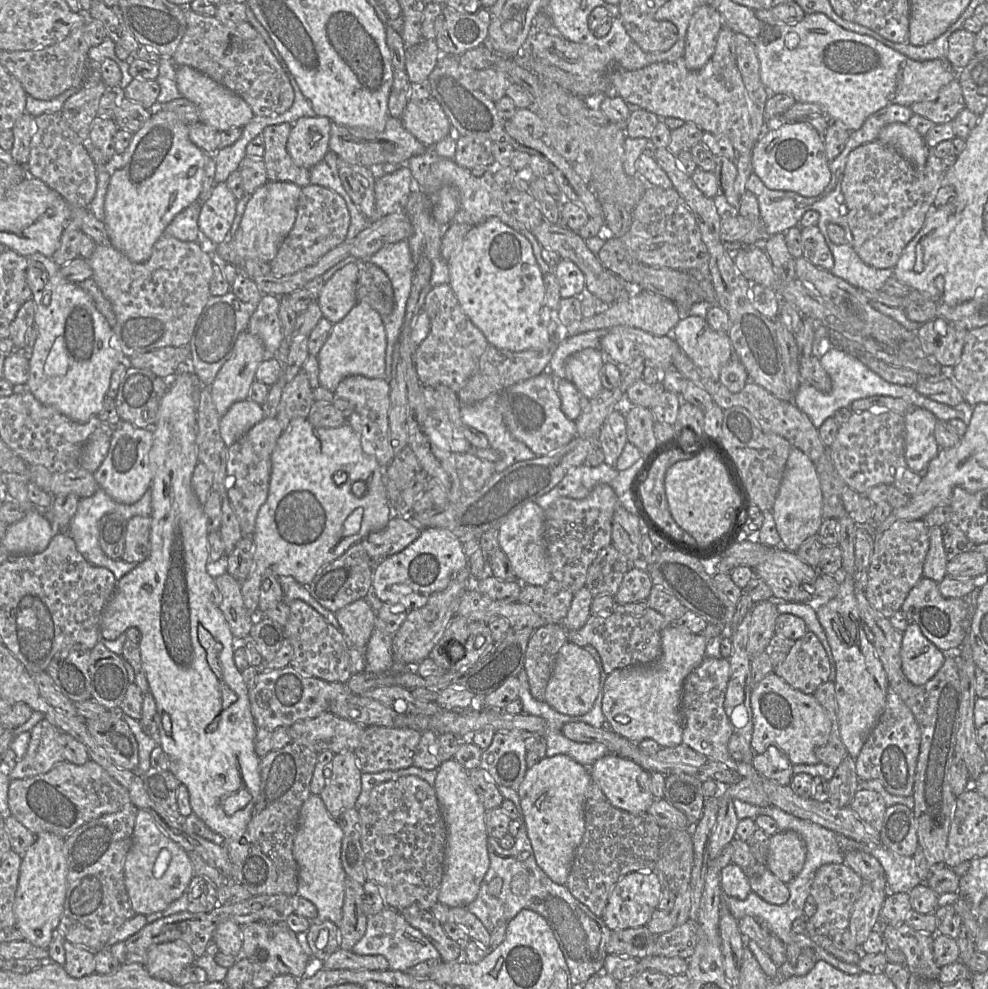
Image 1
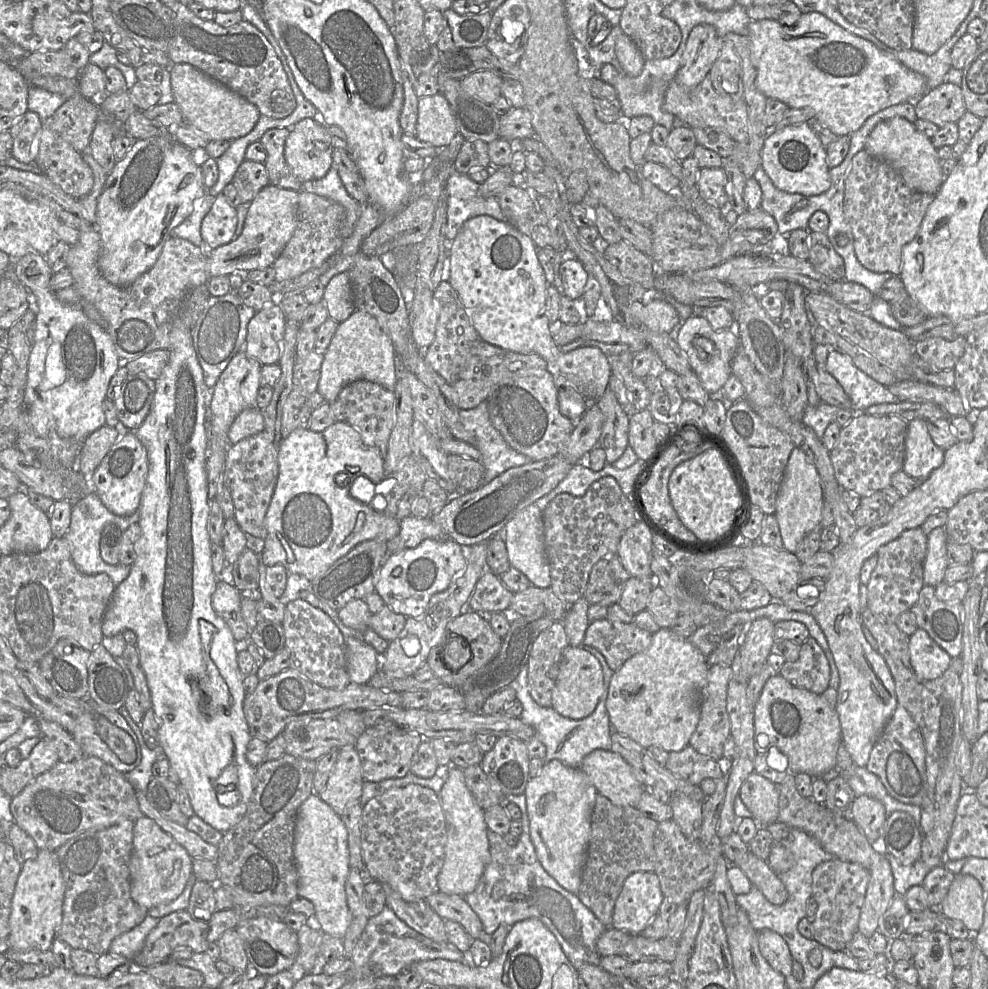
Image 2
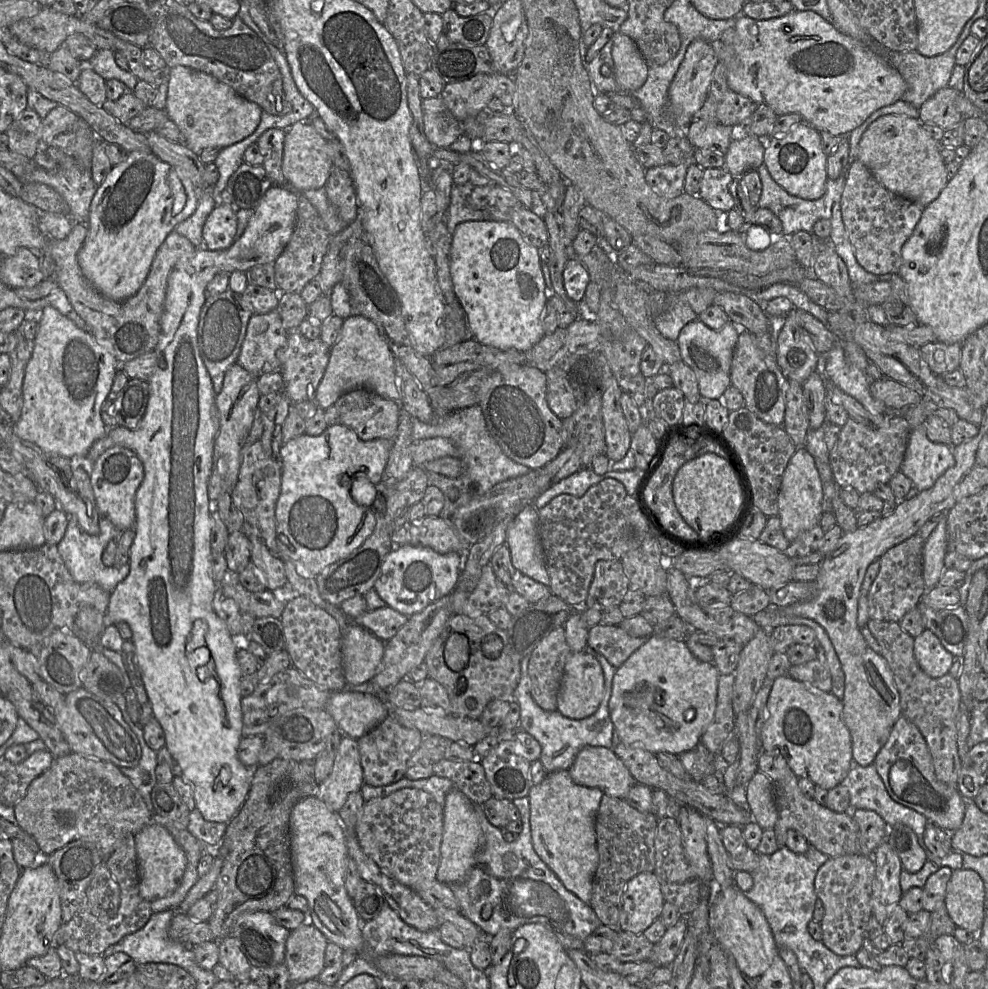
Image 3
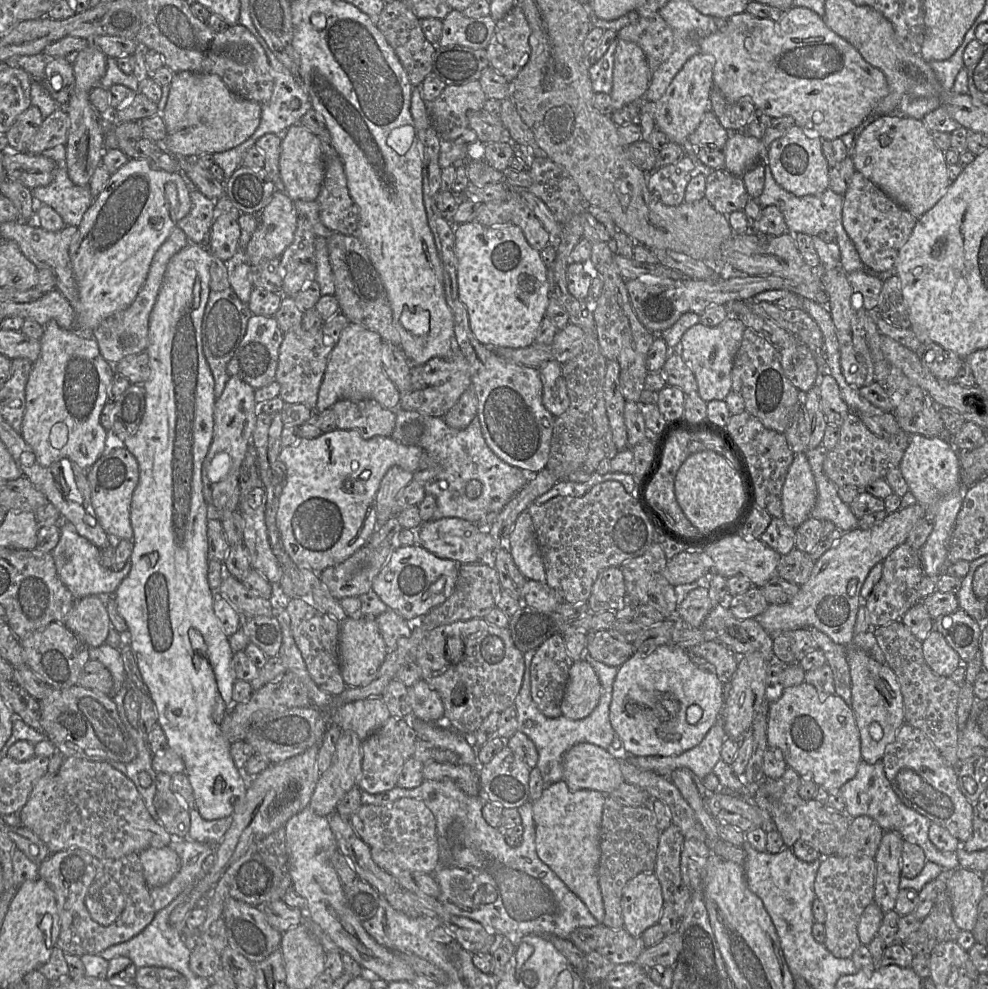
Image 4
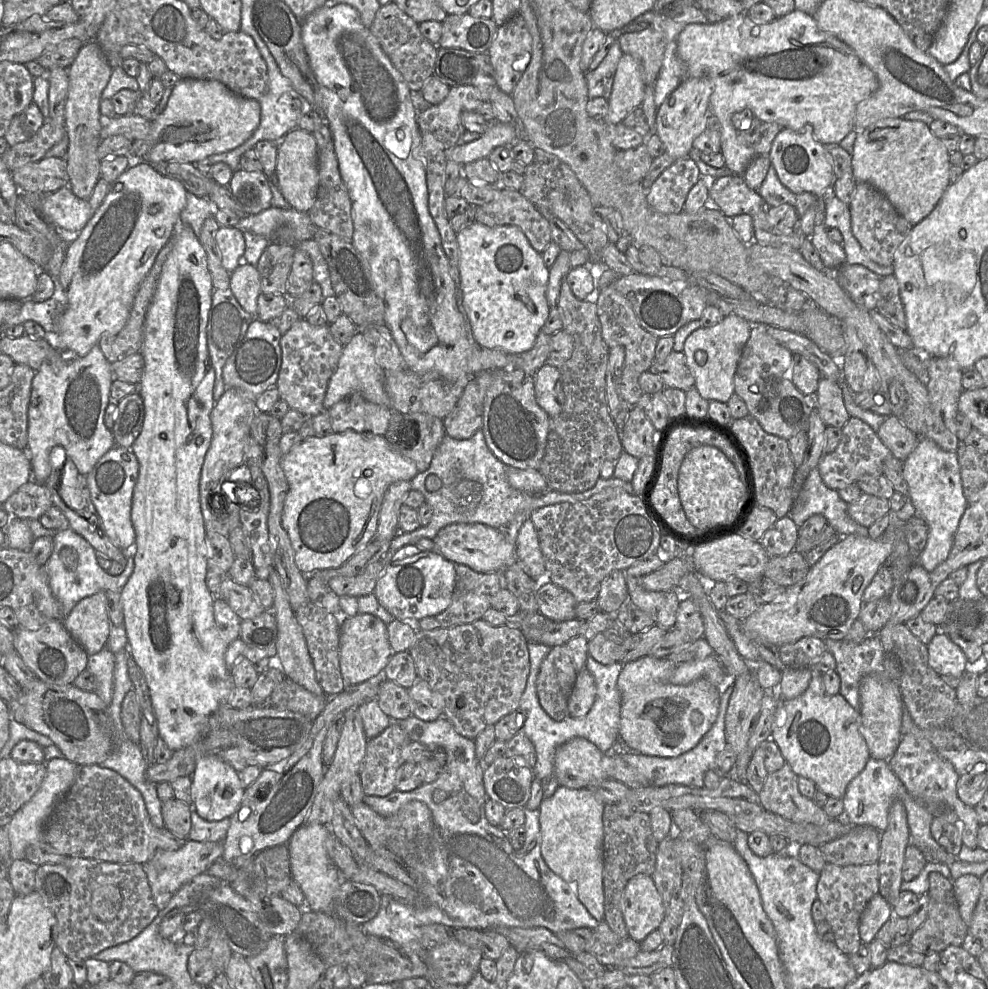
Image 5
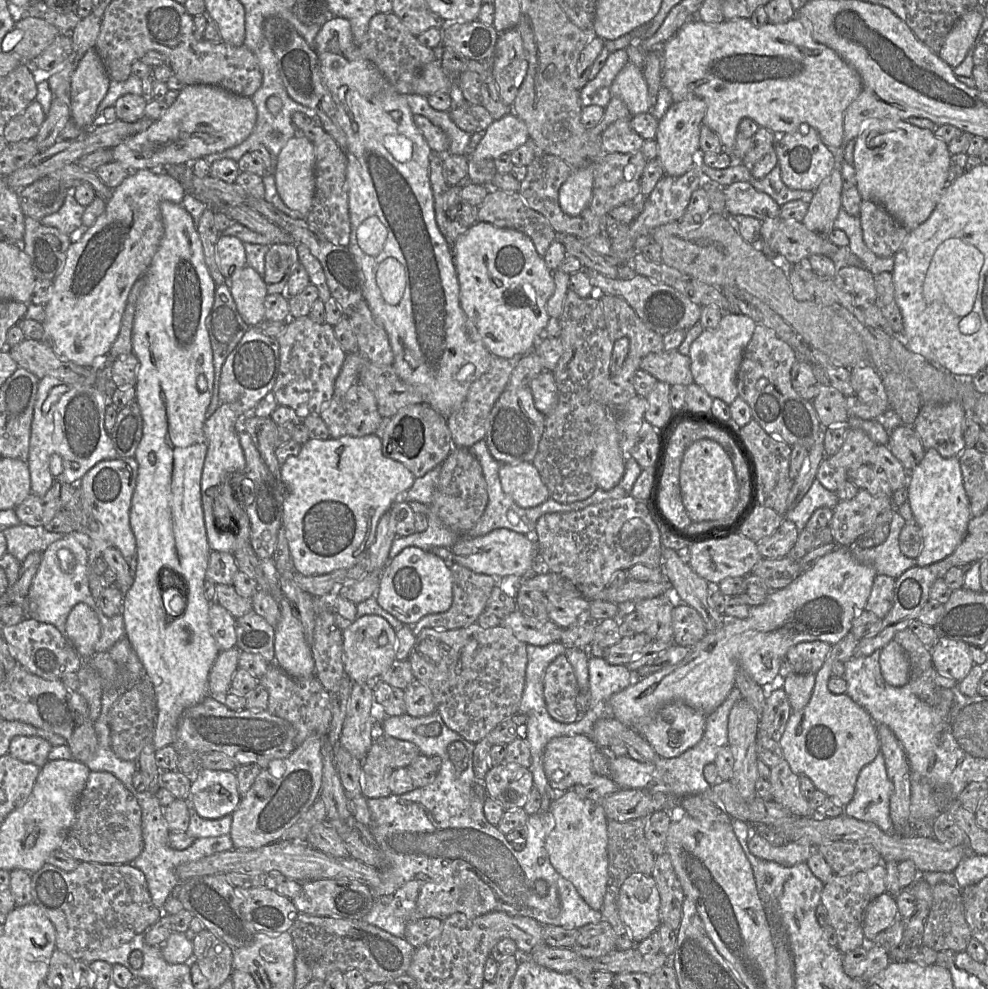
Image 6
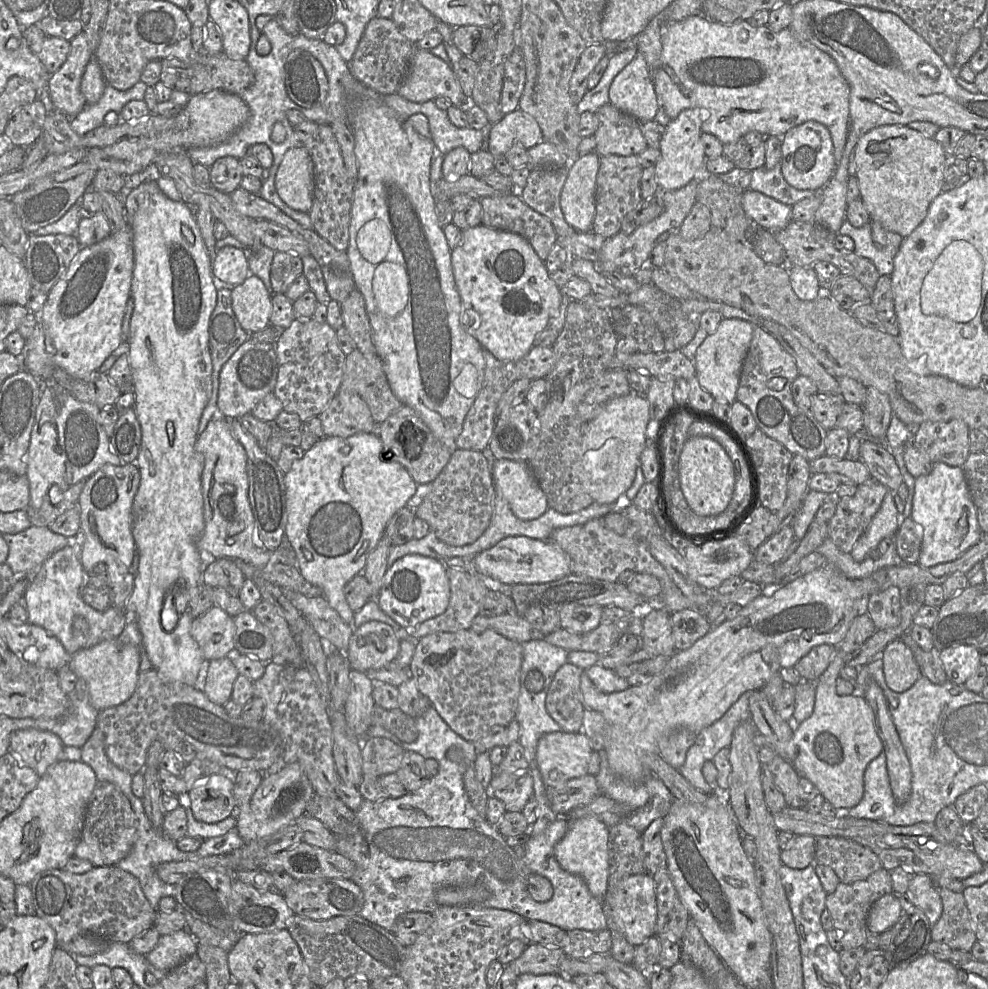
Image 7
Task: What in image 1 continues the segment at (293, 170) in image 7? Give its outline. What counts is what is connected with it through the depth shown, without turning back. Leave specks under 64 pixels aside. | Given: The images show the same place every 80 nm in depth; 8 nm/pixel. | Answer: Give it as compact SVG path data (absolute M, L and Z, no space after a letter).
M301 117L294 124L286 149L292 161L300 167L311 169L329 149L331 121L327 117Z

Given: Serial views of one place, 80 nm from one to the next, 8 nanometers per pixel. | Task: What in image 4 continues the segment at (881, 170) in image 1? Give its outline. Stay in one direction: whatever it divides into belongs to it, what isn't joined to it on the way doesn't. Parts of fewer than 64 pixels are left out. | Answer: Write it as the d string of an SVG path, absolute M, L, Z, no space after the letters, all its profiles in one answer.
M857 170L843 198L843 226L862 262L877 272L895 269L898 251L910 237L918 219Z

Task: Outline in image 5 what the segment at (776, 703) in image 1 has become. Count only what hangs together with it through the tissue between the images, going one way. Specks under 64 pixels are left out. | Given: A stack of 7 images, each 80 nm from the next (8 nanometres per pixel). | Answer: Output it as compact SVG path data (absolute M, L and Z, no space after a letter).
M812 671L807 690L799 697L781 700L775 714L771 735L793 772L810 779L828 797L842 799L849 783L865 768L871 758L862 734L861 716L840 695L828 695L823 685L824 673Z

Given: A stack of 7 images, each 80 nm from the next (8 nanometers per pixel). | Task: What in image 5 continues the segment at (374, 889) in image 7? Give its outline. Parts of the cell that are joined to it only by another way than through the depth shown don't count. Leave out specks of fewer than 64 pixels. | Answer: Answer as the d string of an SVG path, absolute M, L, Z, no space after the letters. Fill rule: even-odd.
M411 714L405 719L393 721L402 727L410 741L419 741L432 752L438 748L443 749L446 752L447 760L441 775L431 783L422 783L419 787L408 792L394 790L384 797L365 795L363 798L364 803L384 817L394 815L404 804L411 800L424 802L431 810L433 817L433 830L428 845L427 859L416 862L414 866L410 865L423 876L422 885L417 889L423 896L423 905L408 905L390 895L382 894L381 906L377 915L361 925L363 930L370 935L388 939L401 945L404 949L412 949L426 962L426 952L428 950L420 943L421 930L424 925L442 924L452 930L458 928L487 930L497 927L544 927L553 933L582 927L596 928L599 921L588 912L579 900L574 887L555 874L542 857L540 811L538 809L524 808L525 843L519 850L512 847L506 832L500 826L493 826L486 819L484 803L488 798L483 785L484 766L476 757L474 740L460 735L443 716L434 721L423 721ZM416 728L422 730L420 735L416 733ZM436 789L444 790L448 793L448 798L440 803L434 802L432 796ZM465 796L476 800L479 805L480 818L476 823L468 820L462 812L462 803Z

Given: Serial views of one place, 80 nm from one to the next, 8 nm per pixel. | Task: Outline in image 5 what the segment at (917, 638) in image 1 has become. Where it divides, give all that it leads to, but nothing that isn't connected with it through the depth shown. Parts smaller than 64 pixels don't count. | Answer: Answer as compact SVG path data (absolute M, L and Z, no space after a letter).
M936 633L927 649L929 665L939 676L961 678L966 673L964 652L946 634Z

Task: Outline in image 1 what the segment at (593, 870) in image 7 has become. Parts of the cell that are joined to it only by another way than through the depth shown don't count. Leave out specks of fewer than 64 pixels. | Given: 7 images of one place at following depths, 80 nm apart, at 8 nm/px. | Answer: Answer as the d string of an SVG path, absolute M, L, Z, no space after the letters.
M559 754L544 757L536 765L528 768L517 790L536 863L553 882L560 885L566 885L575 850L581 843L585 832L586 794L591 781L588 768L568 755Z

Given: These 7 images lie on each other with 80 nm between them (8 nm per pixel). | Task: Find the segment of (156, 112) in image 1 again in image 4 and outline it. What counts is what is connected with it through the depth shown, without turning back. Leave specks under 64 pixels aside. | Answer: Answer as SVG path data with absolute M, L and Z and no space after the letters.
M129 159L111 174L103 191L85 213L69 248L78 286L75 331L92 336L100 323L116 312L127 309L144 285L156 251L191 209L191 185L183 173L169 173L151 166L145 159Z

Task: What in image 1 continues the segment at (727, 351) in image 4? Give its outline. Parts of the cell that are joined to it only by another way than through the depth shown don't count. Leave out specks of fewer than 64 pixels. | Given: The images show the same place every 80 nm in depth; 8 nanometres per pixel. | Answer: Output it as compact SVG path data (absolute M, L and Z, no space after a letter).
M680 313L680 320L671 336L681 351L702 370L703 374L719 381L720 371L733 355L727 333L714 331L702 317Z

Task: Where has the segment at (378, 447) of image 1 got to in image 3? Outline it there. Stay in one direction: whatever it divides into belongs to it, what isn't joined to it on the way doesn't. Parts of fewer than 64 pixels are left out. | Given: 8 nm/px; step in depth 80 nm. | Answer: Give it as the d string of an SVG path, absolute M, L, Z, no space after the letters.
M358 388L344 393L334 405L339 412L340 423L353 429L362 441L394 439L400 415L399 402L384 398L371 390Z

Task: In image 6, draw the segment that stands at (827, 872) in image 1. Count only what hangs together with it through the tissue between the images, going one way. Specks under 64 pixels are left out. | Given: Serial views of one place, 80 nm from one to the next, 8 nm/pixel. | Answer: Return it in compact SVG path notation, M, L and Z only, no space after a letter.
M881 863L869 870L848 876L833 874L829 881L824 884L821 893L821 903L828 911L829 924L834 928L837 934L837 948L842 954L867 945L863 933L864 914L868 905L876 897L886 892L885 877L886 868L884 863Z

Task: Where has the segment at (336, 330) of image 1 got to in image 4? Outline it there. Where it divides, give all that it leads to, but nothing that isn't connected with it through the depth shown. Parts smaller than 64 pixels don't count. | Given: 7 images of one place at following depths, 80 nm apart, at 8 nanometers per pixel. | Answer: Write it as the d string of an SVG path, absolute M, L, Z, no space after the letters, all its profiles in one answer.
M349 322L328 358L315 411L322 412L343 399L351 401L373 399L386 409L397 410L400 405L400 392L384 371L382 345L383 339L377 332Z

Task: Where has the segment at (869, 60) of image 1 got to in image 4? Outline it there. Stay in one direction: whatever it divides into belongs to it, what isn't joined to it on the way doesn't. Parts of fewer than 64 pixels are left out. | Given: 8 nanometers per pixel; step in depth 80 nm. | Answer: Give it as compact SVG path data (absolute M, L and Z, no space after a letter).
M793 6L778 20L757 18L748 12L734 15L724 28L702 38L699 48L700 53L714 58L714 86L729 103L747 97L756 109L769 117L791 116L795 125L822 140L833 140L854 131L889 93L885 74L832 31L822 17L806 7Z

